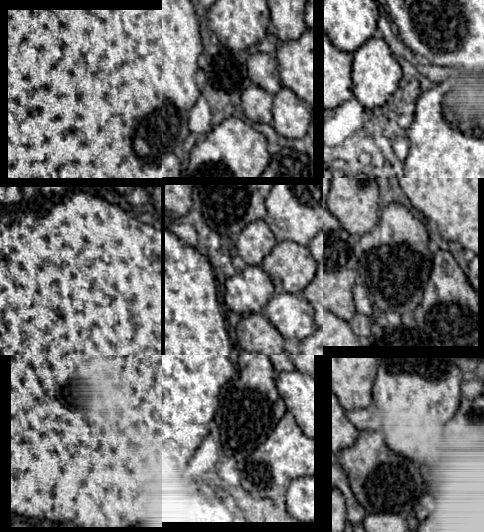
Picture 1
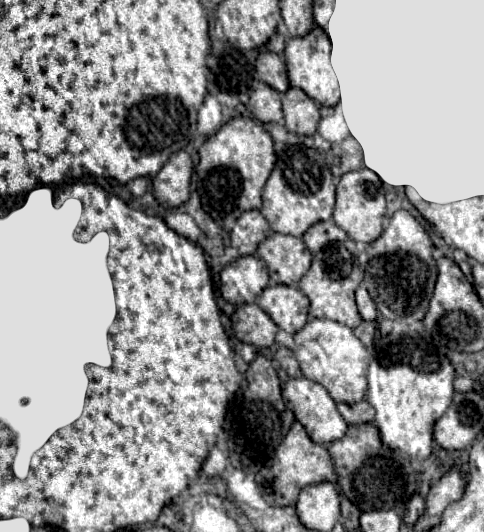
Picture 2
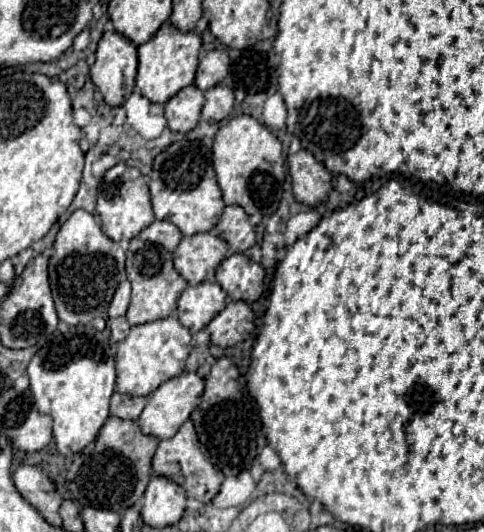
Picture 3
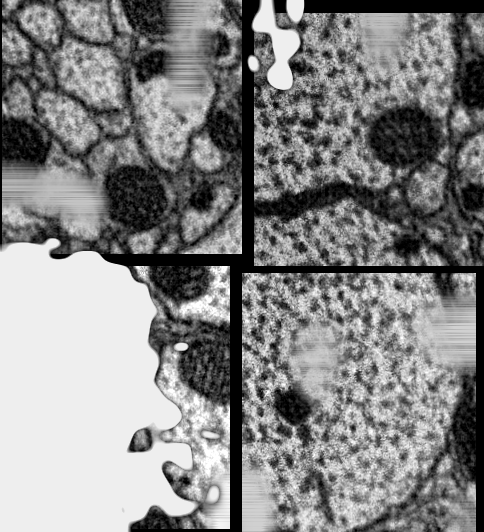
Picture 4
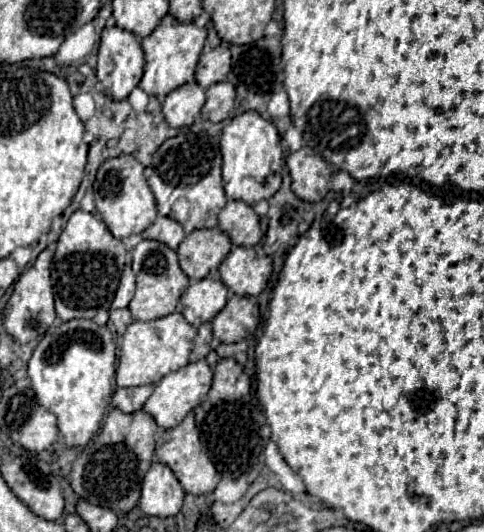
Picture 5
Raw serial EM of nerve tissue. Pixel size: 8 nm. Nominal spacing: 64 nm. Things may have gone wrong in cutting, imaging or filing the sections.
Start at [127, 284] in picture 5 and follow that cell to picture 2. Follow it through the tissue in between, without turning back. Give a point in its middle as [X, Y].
[367, 310]

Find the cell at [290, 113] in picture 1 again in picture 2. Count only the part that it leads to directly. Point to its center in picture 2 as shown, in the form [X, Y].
[301, 114]

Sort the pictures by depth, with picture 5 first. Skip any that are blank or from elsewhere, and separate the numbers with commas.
5, 4, 3, 2, 1

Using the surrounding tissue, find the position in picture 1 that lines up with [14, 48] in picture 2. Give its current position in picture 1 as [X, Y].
[21, 58]

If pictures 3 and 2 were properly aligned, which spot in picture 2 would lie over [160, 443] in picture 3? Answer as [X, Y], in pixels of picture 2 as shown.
[323, 443]

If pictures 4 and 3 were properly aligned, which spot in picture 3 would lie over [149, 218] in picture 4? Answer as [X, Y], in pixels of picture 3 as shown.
[93, 497]

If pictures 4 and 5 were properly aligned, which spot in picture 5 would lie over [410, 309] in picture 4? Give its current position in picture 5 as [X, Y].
[306, 303]

